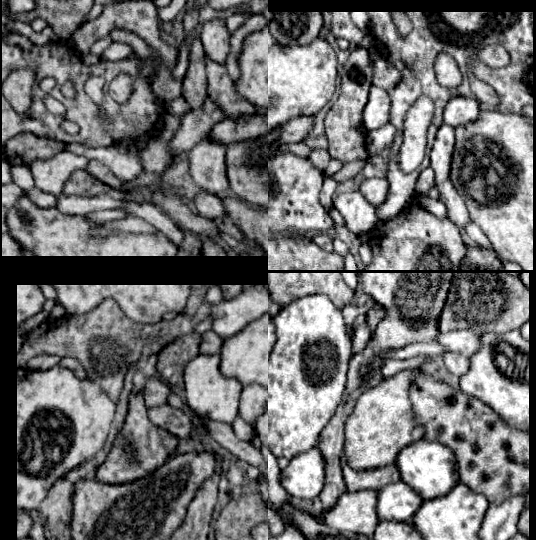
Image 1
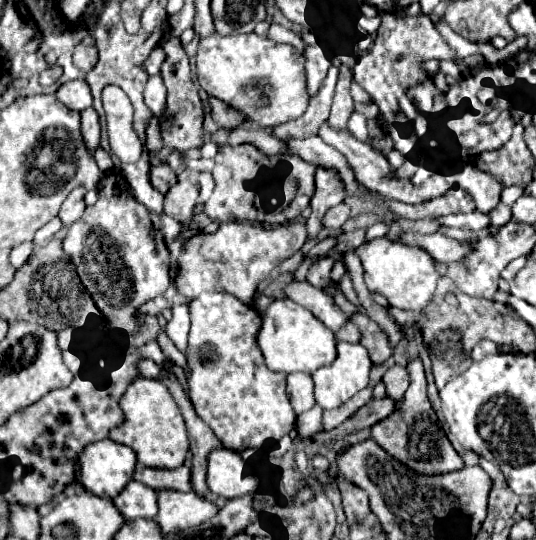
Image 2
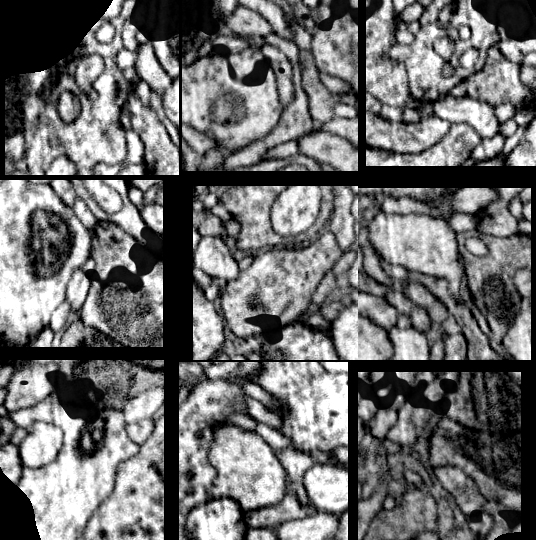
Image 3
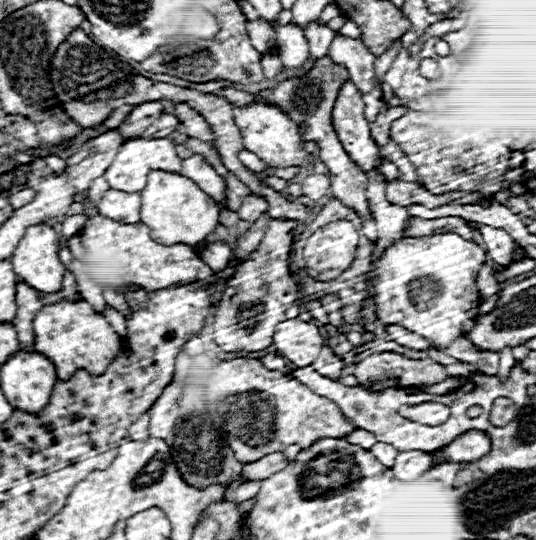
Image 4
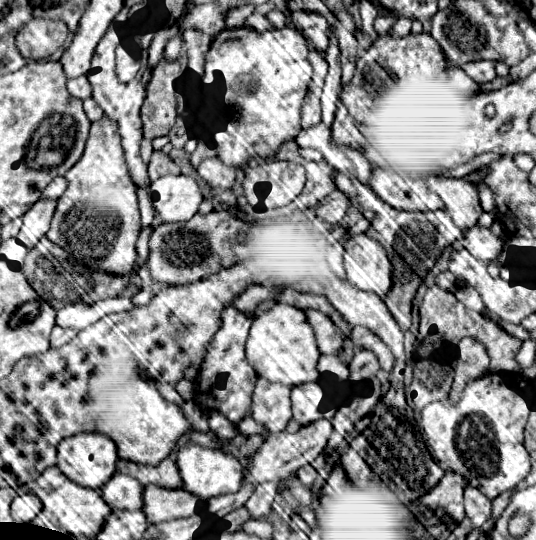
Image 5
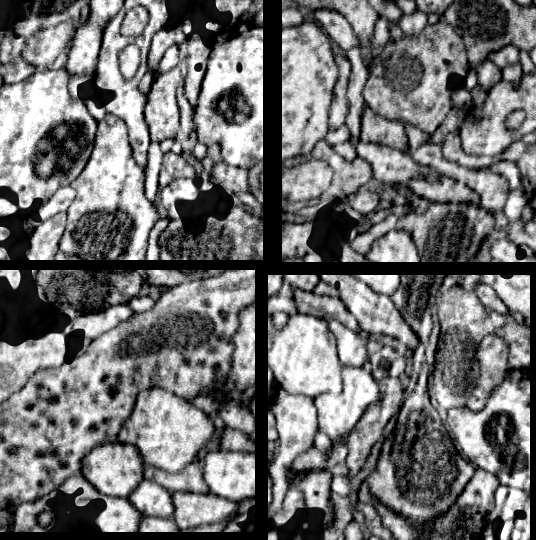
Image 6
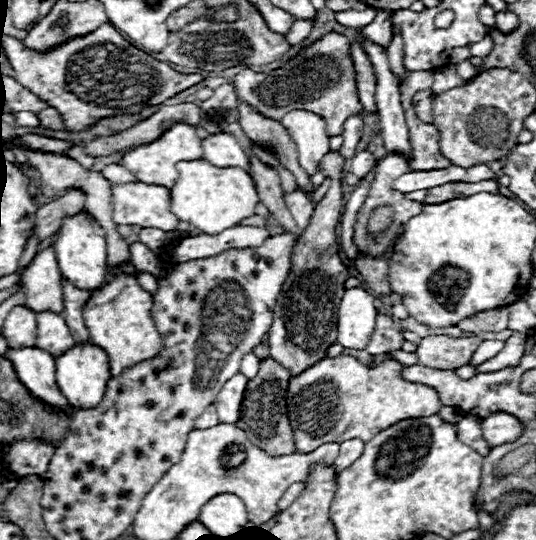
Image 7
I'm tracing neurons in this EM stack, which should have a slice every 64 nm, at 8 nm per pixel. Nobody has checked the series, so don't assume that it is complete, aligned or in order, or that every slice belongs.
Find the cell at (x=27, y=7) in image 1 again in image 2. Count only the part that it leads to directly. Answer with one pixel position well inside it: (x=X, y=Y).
(x=521, y=19)

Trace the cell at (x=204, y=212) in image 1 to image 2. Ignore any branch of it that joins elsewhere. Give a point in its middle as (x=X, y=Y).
(x=335, y=217)

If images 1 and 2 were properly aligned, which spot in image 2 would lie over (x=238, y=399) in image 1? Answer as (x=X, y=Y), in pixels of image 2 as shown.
(x=314, y=384)

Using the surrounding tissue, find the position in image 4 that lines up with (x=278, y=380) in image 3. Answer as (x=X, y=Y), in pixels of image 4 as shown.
(x=156, y=291)

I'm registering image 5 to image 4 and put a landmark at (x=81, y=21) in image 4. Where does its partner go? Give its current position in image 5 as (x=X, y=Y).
(x=446, y=473)

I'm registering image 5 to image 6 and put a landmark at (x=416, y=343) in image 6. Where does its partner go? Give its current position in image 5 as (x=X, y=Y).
(x=398, y=343)

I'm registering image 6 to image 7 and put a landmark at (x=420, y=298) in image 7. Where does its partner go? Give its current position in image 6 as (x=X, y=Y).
(x=215, y=134)

